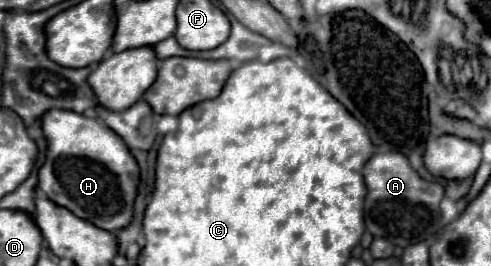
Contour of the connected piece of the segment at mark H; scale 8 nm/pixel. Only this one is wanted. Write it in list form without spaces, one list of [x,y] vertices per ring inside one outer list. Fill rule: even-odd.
[[[51,109],[43,115],[43,133],[49,143],[49,157],[39,169],[39,189],[57,205],[69,209],[85,221],[95,223],[101,229],[125,229],[133,219],[133,203],[139,187],[139,165],[129,147],[125,147],[125,143],[121,143],[121,139],[113,135],[113,129],[105,127],[99,119],[63,109]]]

